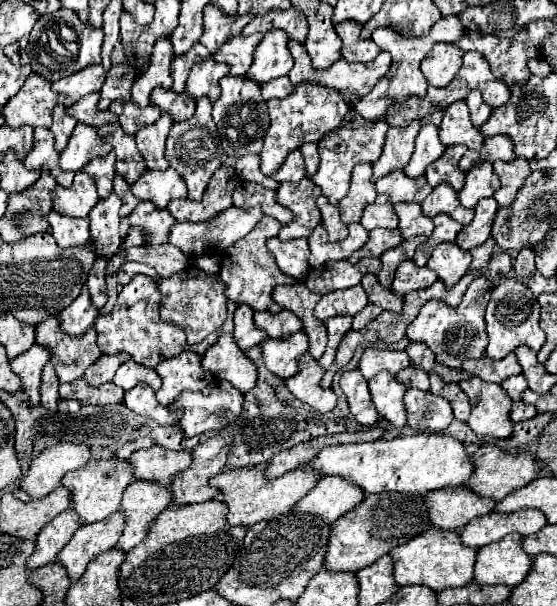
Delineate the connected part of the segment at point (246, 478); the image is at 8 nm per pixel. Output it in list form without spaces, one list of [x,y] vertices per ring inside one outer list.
[[[250,467],[250,469],[234,469],[234,471],[224,469],[210,479],[210,487],[218,489],[220,495],[216,499],[228,505],[226,521],[230,525],[250,527],[258,521],[268,521],[272,517],[288,513],[296,505],[296,501],[300,501],[310,491],[310,487],[316,485],[318,479],[320,479],[320,475],[312,475],[312,471],[294,469],[294,471],[290,471],[278,479],[268,481],[268,479],[264,479],[262,469]]]

